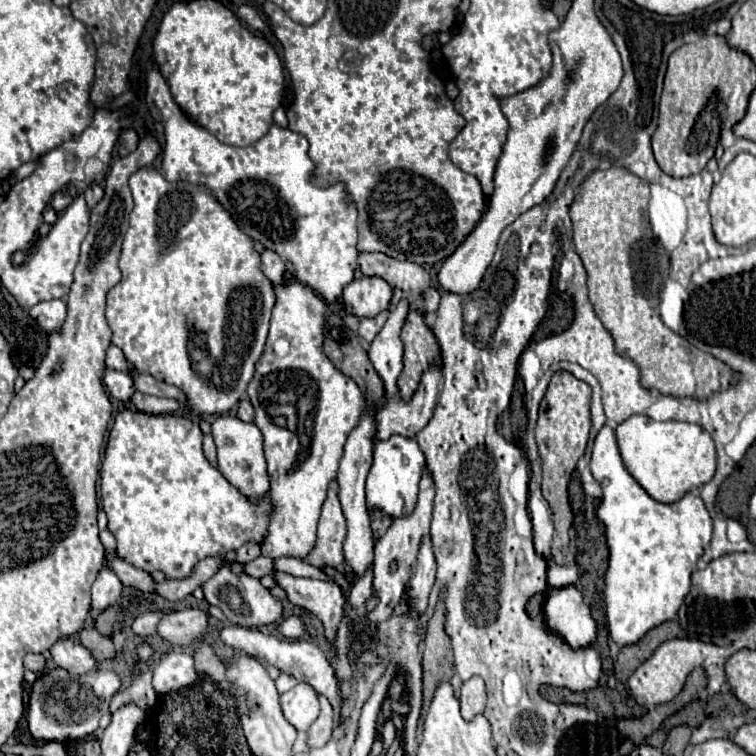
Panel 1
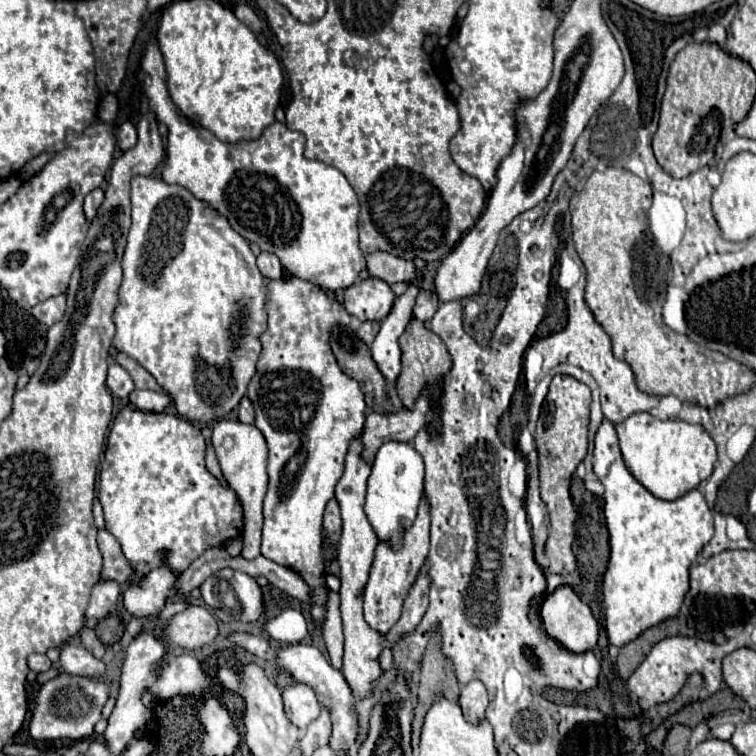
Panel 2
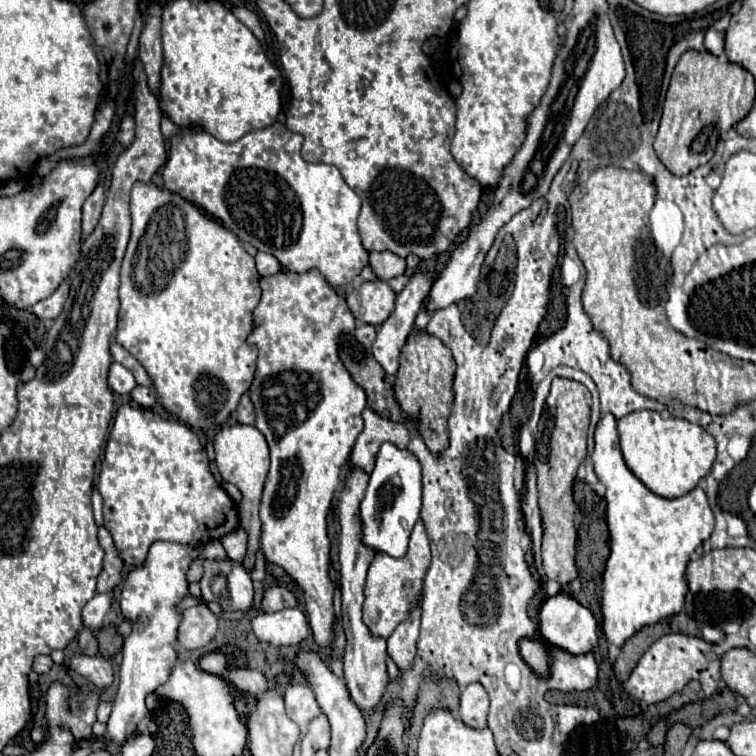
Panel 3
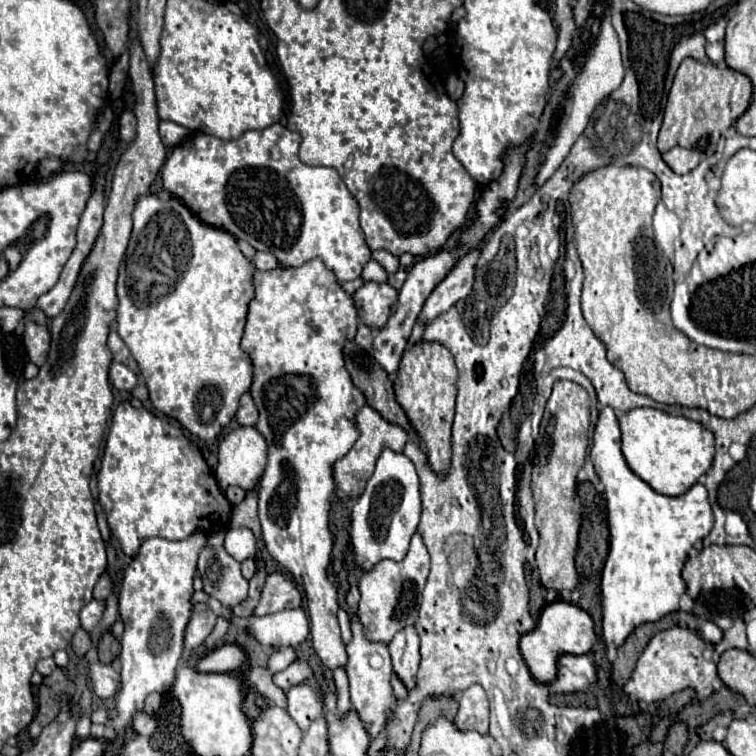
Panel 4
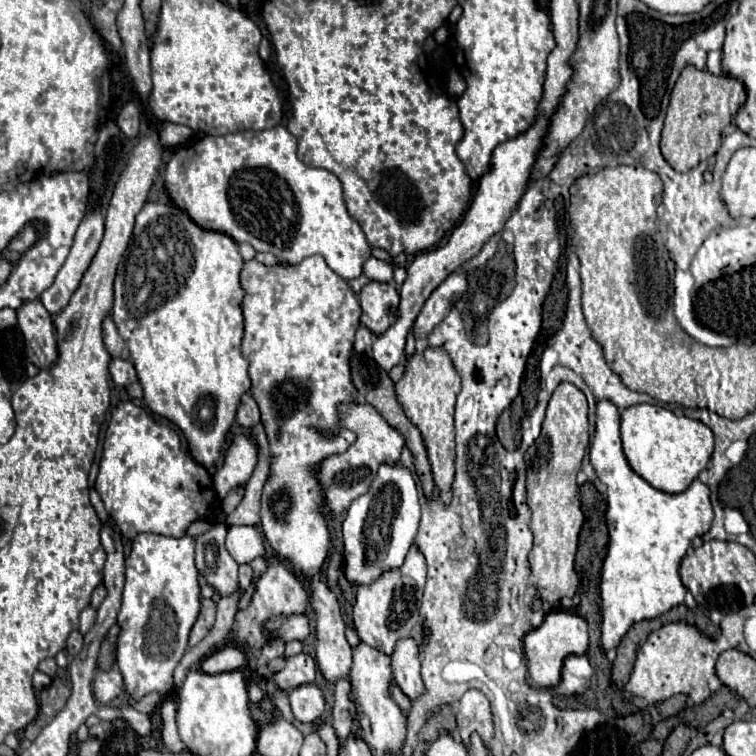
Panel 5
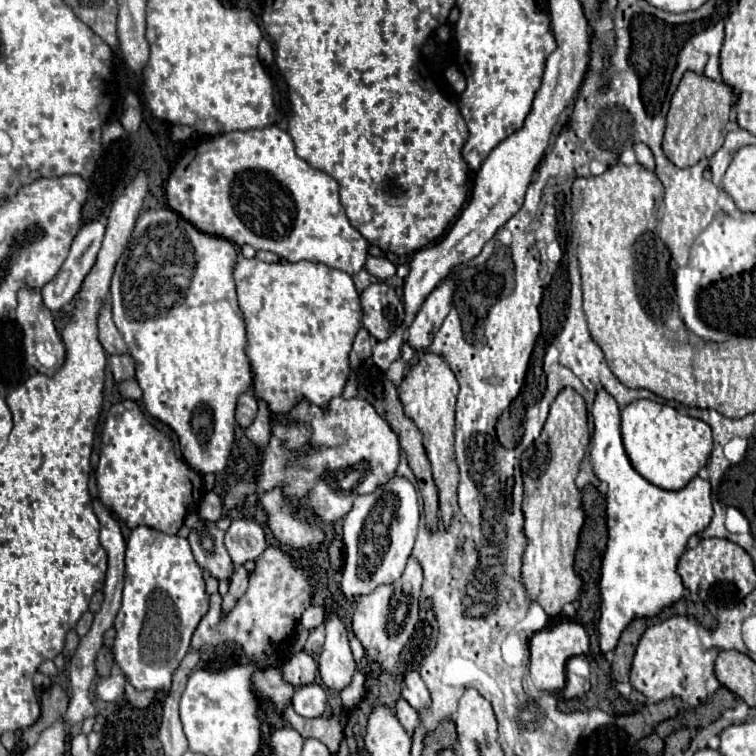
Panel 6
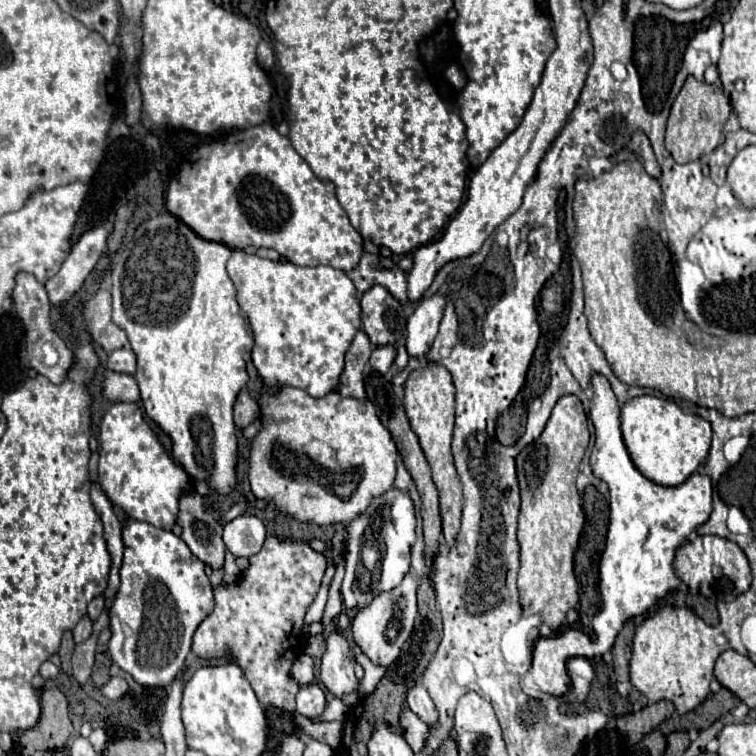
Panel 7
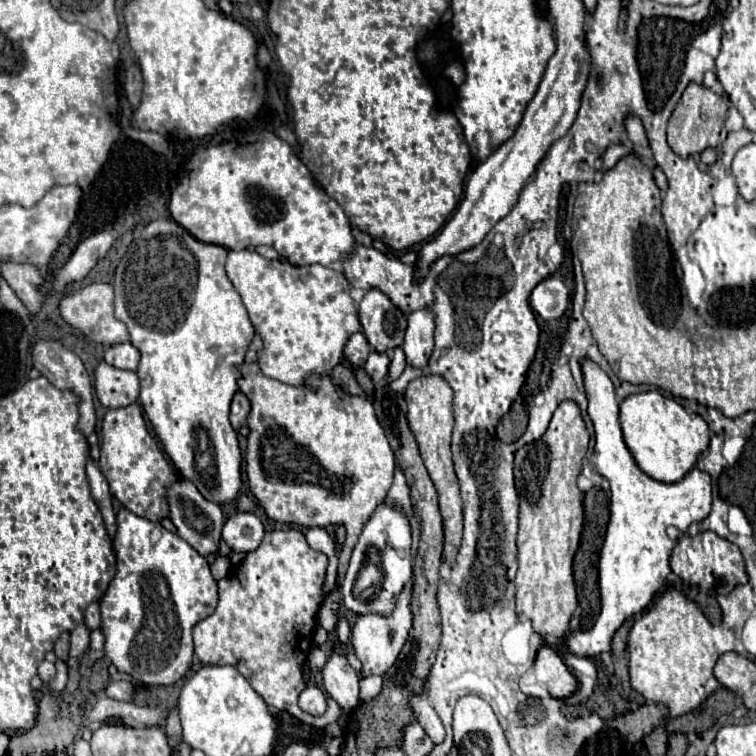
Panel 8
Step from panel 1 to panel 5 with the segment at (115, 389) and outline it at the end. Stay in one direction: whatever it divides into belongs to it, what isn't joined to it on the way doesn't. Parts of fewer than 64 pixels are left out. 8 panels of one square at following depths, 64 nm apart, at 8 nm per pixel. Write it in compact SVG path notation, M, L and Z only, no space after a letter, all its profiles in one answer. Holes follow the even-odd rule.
M114 358L110 362L110 376L112 376L114 384L118 384L118 386L130 386L138 380L134 364L126 362L126 360L120 360L120 358Z

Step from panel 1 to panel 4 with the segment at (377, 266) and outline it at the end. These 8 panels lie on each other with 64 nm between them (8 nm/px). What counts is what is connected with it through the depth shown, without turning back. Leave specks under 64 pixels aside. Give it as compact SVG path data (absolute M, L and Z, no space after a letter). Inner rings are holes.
M374 250L374 252L372 252L372 258L374 258L374 260L376 260L388 274L398 272L398 268L400 268L400 260L398 260L398 256L394 256L394 254L386 252L386 250Z

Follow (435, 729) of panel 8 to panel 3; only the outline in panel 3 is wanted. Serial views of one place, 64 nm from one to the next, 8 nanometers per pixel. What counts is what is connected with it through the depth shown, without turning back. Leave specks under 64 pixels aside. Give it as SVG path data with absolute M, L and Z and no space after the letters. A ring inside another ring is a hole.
M422 594L418 596L418 604L412 608L408 620L400 622L392 632L392 636L388 638L388 654L394 658L398 668L412 666L416 654L416 640L418 640L418 626L420 626L420 600Z

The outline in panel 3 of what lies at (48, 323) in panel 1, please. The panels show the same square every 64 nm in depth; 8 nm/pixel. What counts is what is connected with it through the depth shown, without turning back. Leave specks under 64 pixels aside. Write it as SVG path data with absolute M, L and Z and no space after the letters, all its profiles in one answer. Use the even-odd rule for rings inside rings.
M66 280L54 294L50 294L48 298L40 300L38 304L34 304L34 314L44 320L44 322L52 322L56 320L56 316L60 316L62 306L68 298L68 288L70 288L70 280Z

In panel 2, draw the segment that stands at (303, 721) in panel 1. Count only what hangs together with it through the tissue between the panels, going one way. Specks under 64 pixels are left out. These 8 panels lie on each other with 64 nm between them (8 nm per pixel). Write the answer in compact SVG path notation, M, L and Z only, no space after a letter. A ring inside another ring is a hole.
M296 684L282 690L282 700L288 720L292 720L292 724L296 724L302 732L320 714L320 702L308 684Z

